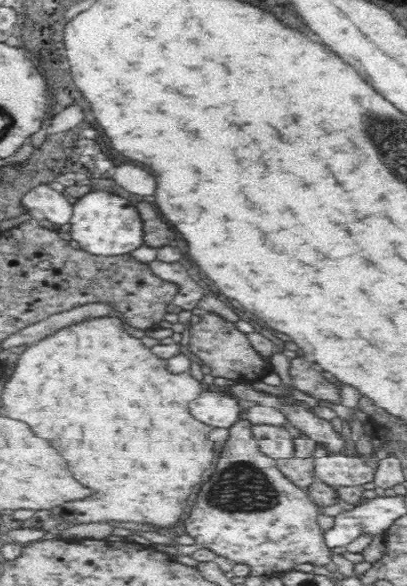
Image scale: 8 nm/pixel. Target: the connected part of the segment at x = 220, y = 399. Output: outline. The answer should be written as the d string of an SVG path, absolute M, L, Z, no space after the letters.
M203 391L188 405L191 415L201 423L215 427L230 428L240 416L241 407L235 396Z

